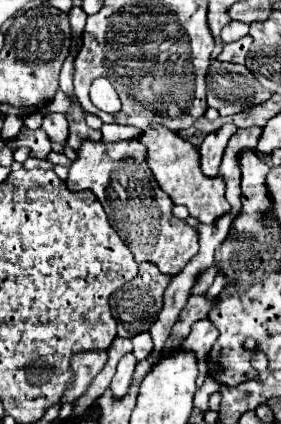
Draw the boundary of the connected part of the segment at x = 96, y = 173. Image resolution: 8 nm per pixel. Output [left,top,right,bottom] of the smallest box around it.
[66,138,198,276]

